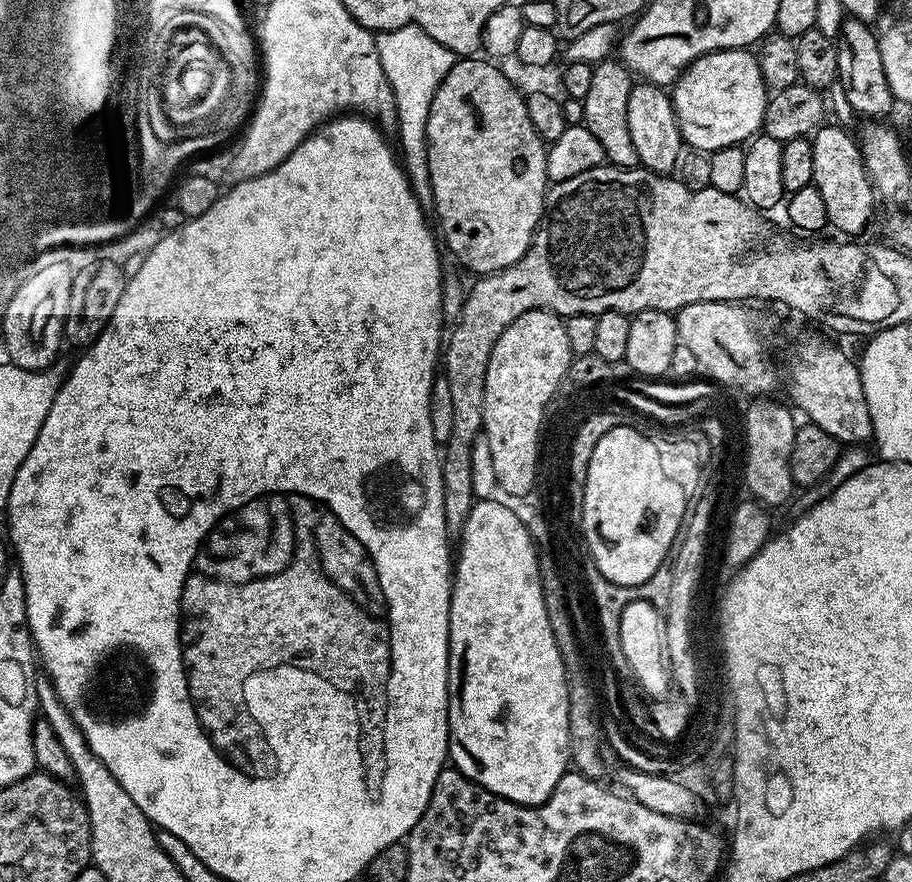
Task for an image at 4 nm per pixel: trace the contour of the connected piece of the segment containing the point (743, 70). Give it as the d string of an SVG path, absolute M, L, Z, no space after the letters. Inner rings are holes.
M726 48L709 52L707 56L699 56L693 64L681 71L679 80L671 85L671 102L685 145L693 144L694 147L701 148L704 154L711 154L719 148L743 145L765 127L770 89L765 83L759 59L750 53L751 51L742 48Z

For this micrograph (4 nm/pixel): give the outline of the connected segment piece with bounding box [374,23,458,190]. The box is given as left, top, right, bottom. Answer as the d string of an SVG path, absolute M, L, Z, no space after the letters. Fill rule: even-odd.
M401 24L389 32L378 32L374 36L374 46L382 62L382 70L388 79L390 100L396 103L396 118L400 126L402 144L402 164L408 174L408 183L420 190L428 184L428 135L426 126L430 118L430 102L438 94L438 86L450 74L457 62L457 55L442 42L434 42L426 30L417 24Z

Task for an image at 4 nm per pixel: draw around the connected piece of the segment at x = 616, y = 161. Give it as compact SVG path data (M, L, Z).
M609 58L601 60L594 67L593 84L590 86L590 94L584 99L583 123L598 138L598 142L604 151L604 159L609 165L617 168L634 168L640 164L638 151L631 141L630 127L627 121L627 103L634 85L633 73L624 67L623 63L614 62Z

